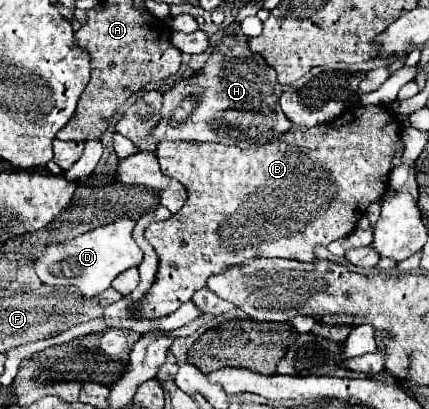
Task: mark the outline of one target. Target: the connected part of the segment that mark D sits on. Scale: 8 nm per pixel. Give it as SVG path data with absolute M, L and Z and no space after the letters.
M122 218L107 224L107 226L85 232L85 234L73 238L73 240L63 242L63 244L49 244L45 250L35 252L35 256L37 256L37 260L35 260L37 276L43 280L43 284L51 284L51 286L77 286L85 296L95 296L95 294L107 290L111 286L111 282L121 272L125 272L129 268L137 268L143 262L143 252L133 238L133 226L135 226L135 221Z

